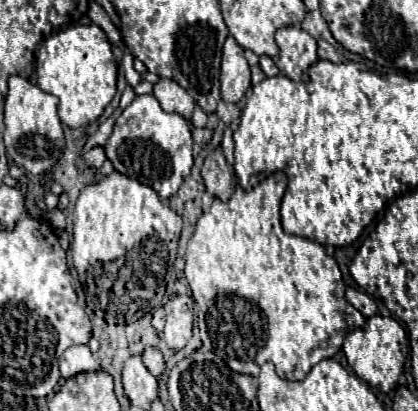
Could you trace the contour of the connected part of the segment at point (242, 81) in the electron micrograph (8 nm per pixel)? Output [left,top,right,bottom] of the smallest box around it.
[221,36,251,102]

